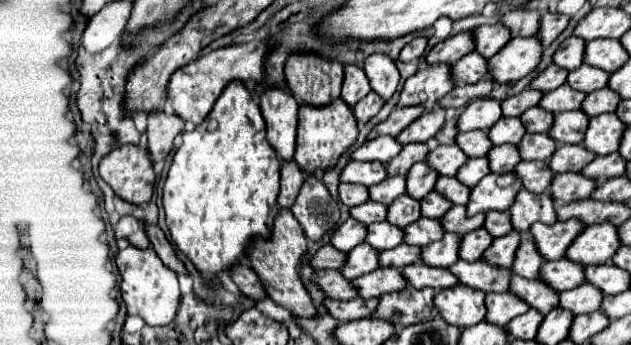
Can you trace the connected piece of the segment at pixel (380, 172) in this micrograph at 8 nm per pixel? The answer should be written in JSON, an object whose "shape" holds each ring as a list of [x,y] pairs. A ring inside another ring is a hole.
{"shape":[[[351,161],[343,173],[341,173],[341,181],[343,183],[359,183],[365,187],[377,185],[387,177],[387,165],[381,161]]]}

